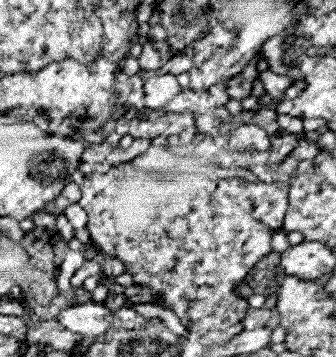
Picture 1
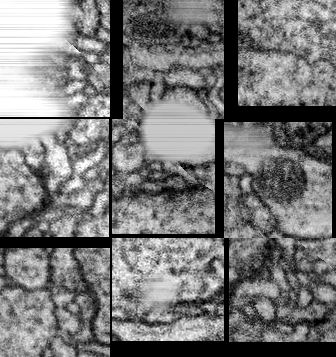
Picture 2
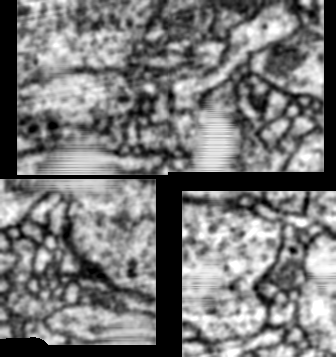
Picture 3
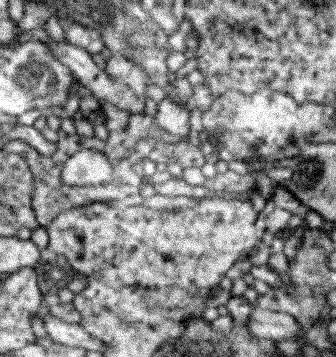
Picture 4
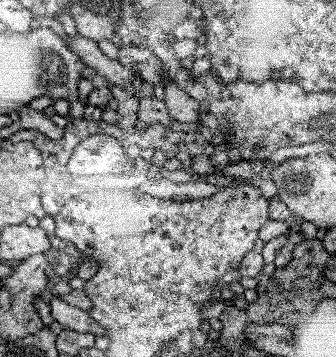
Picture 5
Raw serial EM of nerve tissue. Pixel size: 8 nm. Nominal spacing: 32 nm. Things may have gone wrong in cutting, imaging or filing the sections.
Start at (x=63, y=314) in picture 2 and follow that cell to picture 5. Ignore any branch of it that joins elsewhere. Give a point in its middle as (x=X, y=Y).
(x=77, y=298)

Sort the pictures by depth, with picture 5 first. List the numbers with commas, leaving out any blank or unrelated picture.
5, 4, 1, 3, 2

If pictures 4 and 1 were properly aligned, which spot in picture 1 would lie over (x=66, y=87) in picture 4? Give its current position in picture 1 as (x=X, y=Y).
(x=267, y=58)

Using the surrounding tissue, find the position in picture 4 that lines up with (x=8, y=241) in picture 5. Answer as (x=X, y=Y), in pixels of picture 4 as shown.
(x=0, y=253)

